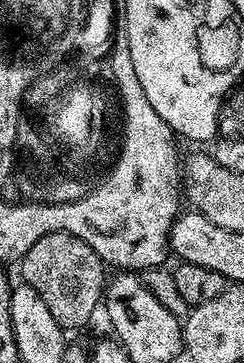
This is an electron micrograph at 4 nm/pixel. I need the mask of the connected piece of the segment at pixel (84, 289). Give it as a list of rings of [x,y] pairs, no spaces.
[[[48,233],[27,251],[27,255],[19,262],[21,268],[20,280],[26,285],[35,287],[47,303],[51,315],[55,315],[55,323],[59,323],[62,329],[72,331],[80,325],[85,325],[93,317],[93,312],[98,312],[103,301],[103,290],[107,284],[106,266],[101,256],[83,243],[75,235],[66,233]]]

